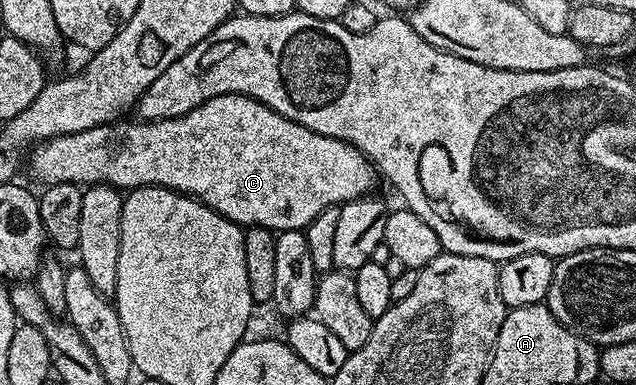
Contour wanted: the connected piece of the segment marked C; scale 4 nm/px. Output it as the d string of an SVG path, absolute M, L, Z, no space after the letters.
M213 96L213 100L205 100L205 104L185 112L185 116L158 118L156 122L127 121L39 143L29 154L32 176L47 186L72 182L86 188L99 183L114 186L120 192L130 192L138 186L164 186L167 190L199 199L238 226L260 226L276 232L306 231L307 225L321 216L325 208L352 202L374 191L371 189L377 179L376 167L356 146L321 136L249 96Z

